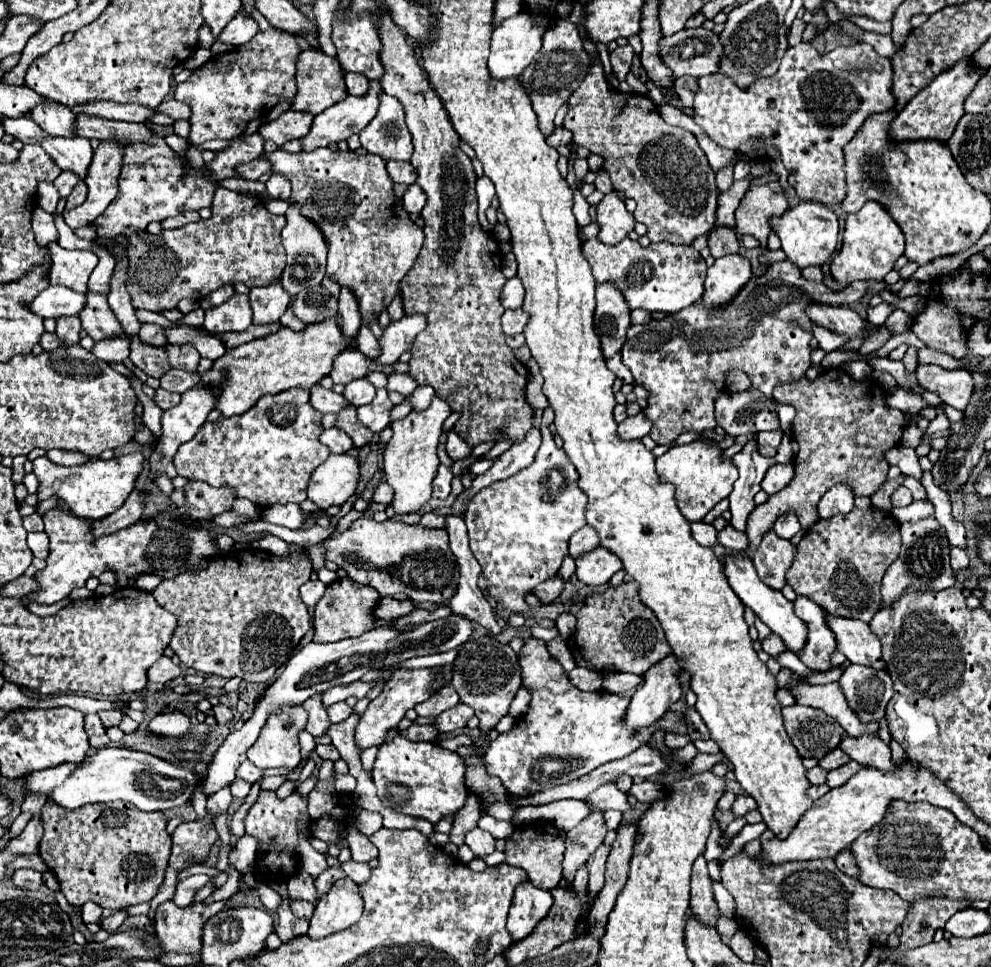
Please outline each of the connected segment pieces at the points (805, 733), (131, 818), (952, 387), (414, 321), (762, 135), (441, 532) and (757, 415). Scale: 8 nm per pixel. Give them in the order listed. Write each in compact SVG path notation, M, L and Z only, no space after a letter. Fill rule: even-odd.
M789 705L783 707L781 713L787 735L801 757L823 759L825 753L839 747L843 739L843 727L821 709Z
M47 801L41 819L45 833L39 855L57 877L71 905L93 901L103 909L121 911L137 903L149 903L159 893L171 857L171 837L165 831L167 817L161 811L145 813L121 801L65 811Z
M917 365L915 377L925 391L939 395L943 403L965 411L973 393L973 379L969 371L945 371L945 367L937 365Z
M403 315L401 321L391 323L383 337L379 339L381 343L381 355L373 359L377 365L393 365L401 353L411 349L411 343L419 331L425 329L425 317L423 315Z
M801 41L789 47L781 59L779 71L773 77L761 79L749 89L739 89L729 77L721 73L701 77L695 93L693 121L703 133L721 147L741 151L741 145L749 139L759 139L763 145L777 149L785 169L789 171L789 185L797 191L801 201L817 201L825 205L839 205L845 197L845 145L859 131L863 121L873 113L889 111L895 105L891 95L891 61L879 57L871 45L855 43L849 47L837 47L829 53L819 53L813 43Z
M357 519L351 523L347 531L325 541L325 547L327 561L335 561L339 567L347 571L347 575L353 581L375 587L383 597L403 593L405 597L417 603L443 603L455 595L459 585L459 565L449 547L449 535L445 529L427 529L421 525L407 525L401 521L377 523L375 519Z
M747 389L741 393L723 393L715 401L715 417L717 423L725 429L727 435L739 437L747 433L757 433L757 431L775 431L779 427L779 417L777 411L769 399L769 405L773 409L773 419L771 415L765 415L765 395L757 389Z

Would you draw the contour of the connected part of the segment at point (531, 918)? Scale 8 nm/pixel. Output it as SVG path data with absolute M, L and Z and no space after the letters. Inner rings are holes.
M521 883L515 889L515 897L511 903L511 911L507 917L507 931L513 941L521 941L535 931L537 923L545 919L549 907L553 905L553 897L549 891L535 887L533 883Z

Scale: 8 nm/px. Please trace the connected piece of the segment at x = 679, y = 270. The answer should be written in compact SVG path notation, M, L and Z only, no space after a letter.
M625 237L617 245L605 245L599 239L583 243L583 257L589 261L597 283L615 283L623 293L629 309L645 309L675 313L701 299L705 293L705 259L689 245L673 245L669 241L641 247L637 241Z

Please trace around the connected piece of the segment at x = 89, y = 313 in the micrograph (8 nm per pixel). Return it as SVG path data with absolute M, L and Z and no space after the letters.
M87 293L87 305L79 313L83 329L87 329L87 335L93 341L101 341L105 337L111 337L119 327L119 321L115 319L113 311L109 309L107 295L95 295Z

